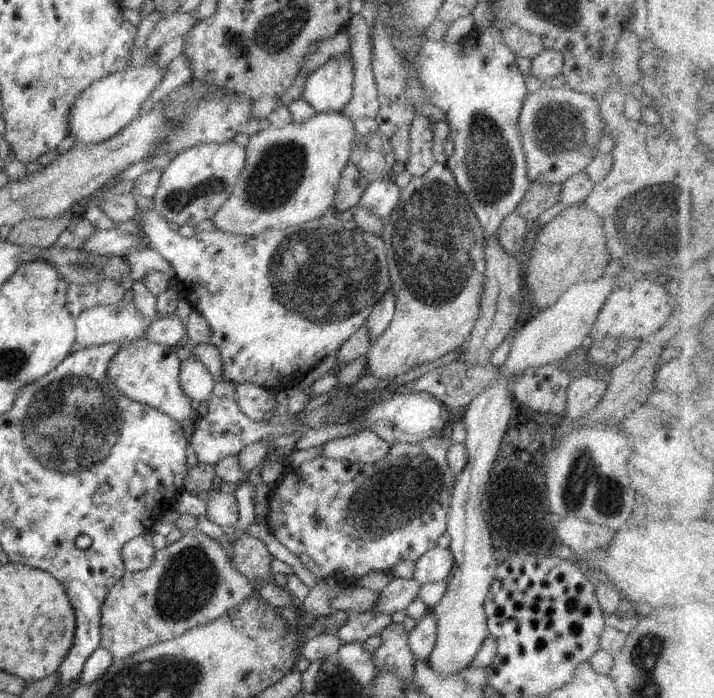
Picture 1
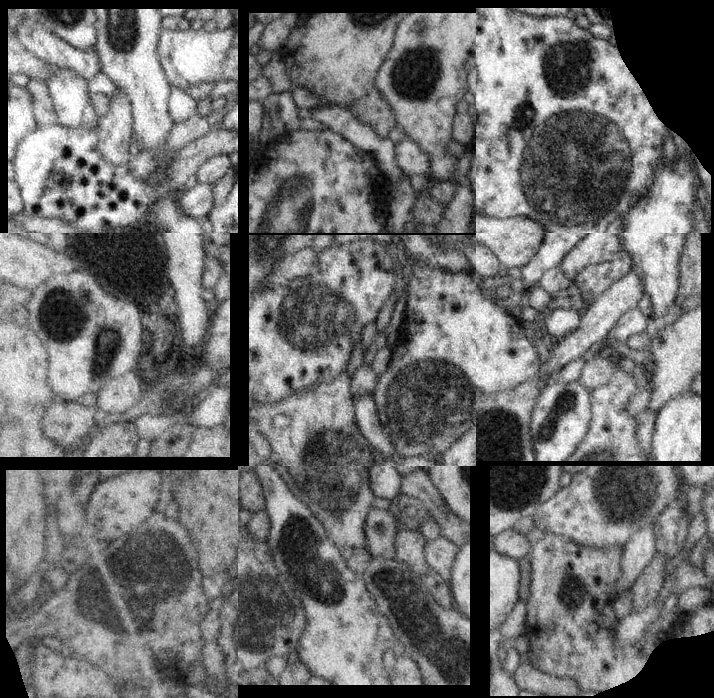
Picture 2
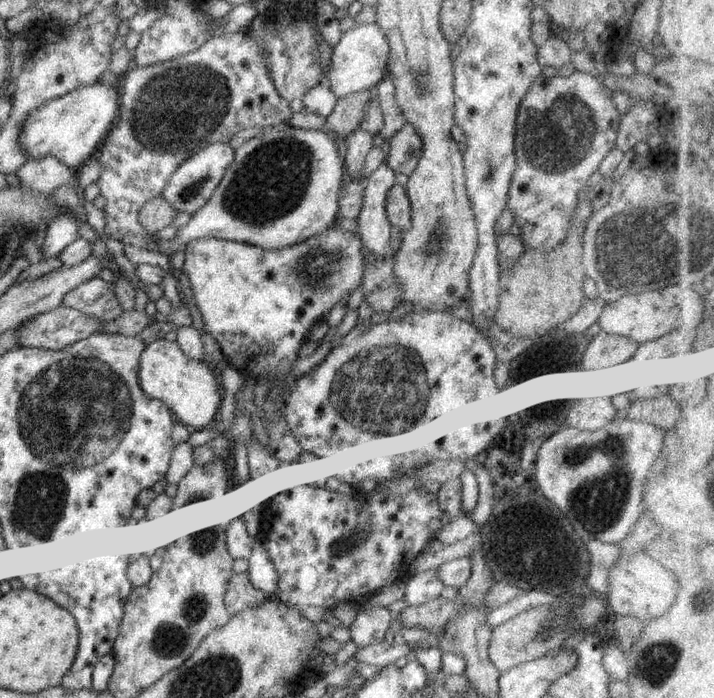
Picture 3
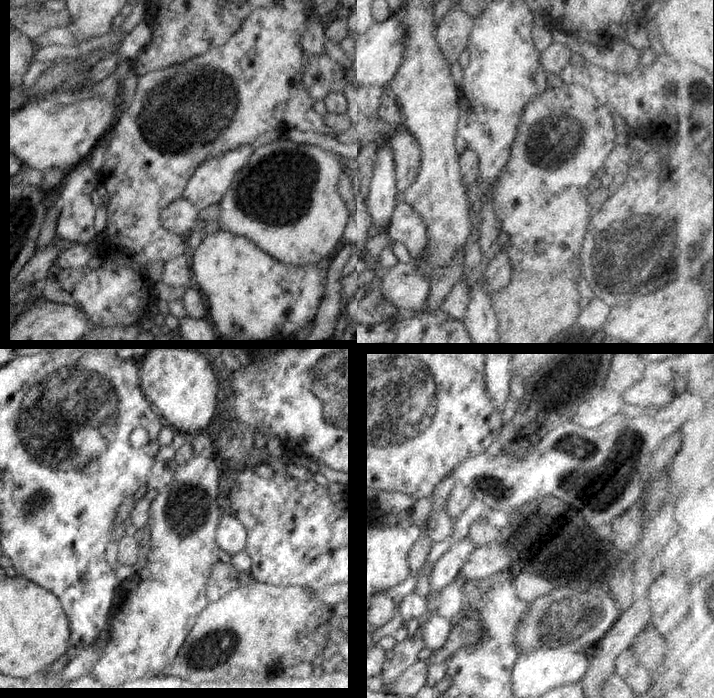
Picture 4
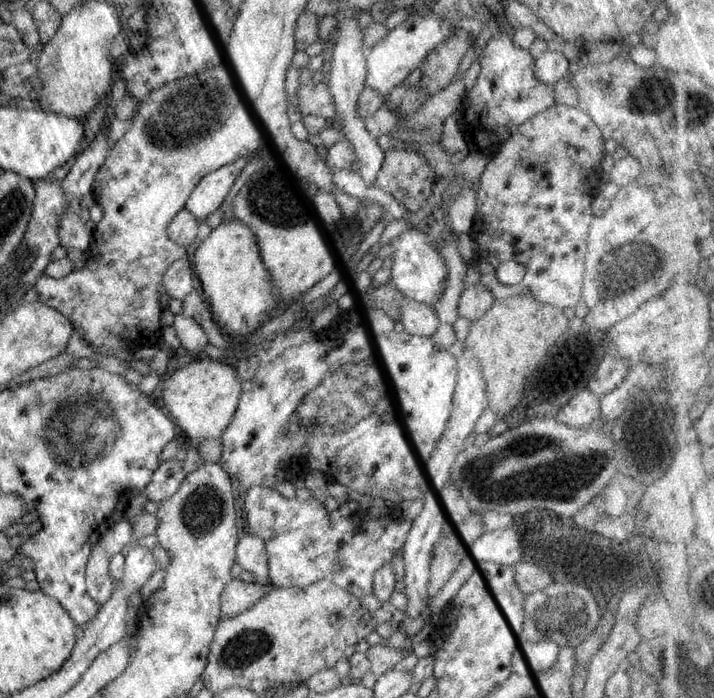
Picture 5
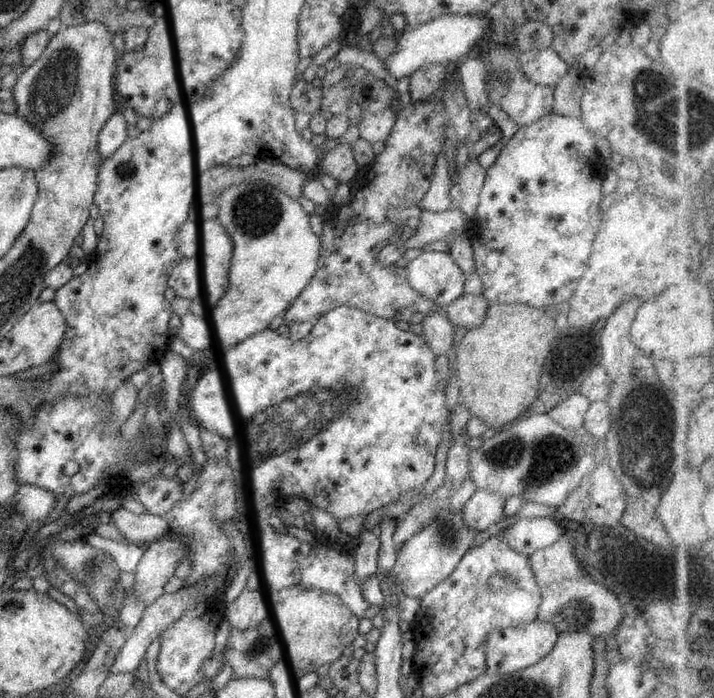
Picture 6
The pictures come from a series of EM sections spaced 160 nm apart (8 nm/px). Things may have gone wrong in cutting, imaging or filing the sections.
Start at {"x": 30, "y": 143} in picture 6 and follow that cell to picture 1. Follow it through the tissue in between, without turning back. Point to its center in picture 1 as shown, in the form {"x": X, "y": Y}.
{"x": 108, "y": 106}

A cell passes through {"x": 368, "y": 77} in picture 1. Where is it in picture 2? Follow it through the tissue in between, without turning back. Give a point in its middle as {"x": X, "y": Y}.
{"x": 439, "y": 552}

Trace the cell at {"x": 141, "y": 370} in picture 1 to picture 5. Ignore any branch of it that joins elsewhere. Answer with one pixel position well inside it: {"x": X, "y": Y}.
{"x": 203, "y": 398}

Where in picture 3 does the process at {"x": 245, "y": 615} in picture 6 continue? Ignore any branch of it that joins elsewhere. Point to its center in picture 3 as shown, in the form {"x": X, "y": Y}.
{"x": 240, "y": 594}

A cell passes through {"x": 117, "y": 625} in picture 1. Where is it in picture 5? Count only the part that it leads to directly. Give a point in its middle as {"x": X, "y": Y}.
{"x": 198, "y": 525}

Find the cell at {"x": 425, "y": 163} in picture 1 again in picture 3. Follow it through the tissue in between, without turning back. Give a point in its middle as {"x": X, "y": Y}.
{"x": 404, "y": 148}

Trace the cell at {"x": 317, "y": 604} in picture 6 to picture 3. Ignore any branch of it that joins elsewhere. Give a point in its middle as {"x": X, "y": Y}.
{"x": 269, "y": 650}

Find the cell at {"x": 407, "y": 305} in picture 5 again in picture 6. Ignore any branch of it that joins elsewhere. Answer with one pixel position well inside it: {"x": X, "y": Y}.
{"x": 439, "y": 334}

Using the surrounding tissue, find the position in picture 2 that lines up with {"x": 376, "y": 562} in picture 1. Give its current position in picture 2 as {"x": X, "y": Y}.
{"x": 260, "y": 177}

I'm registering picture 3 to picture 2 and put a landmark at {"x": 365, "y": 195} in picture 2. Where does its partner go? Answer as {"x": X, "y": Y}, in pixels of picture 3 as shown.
{"x": 291, "y": 510}

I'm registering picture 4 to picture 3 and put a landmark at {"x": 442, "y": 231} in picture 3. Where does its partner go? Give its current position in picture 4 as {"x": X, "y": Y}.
{"x": 443, "y": 237}

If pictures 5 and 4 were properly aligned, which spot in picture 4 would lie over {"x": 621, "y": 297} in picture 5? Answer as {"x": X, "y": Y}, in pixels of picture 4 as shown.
{"x": 623, "y": 288}

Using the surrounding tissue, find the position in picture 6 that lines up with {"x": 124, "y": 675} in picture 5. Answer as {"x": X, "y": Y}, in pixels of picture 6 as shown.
{"x": 132, "y": 674}

